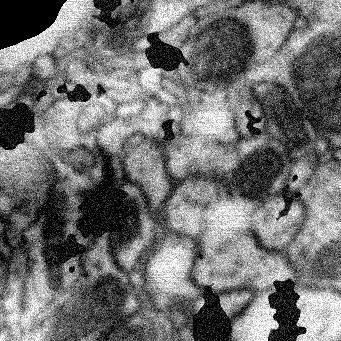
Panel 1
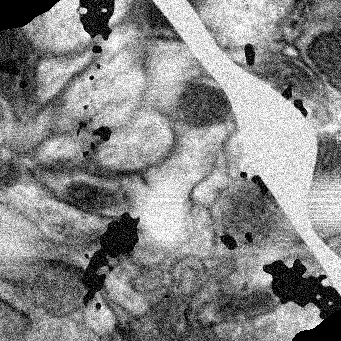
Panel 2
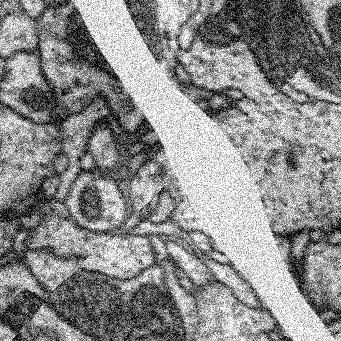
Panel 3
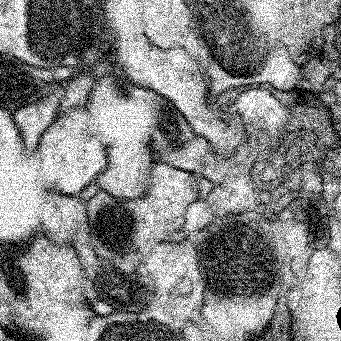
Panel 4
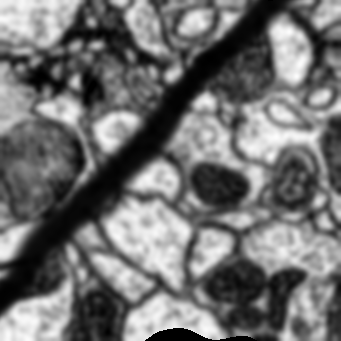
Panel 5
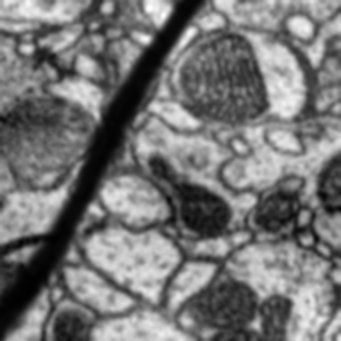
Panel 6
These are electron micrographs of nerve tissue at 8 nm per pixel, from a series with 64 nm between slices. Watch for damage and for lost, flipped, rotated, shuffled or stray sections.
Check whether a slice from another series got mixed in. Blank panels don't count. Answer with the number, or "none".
3

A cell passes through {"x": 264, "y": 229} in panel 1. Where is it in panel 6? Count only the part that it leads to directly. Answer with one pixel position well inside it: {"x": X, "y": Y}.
{"x": 191, "y": 277}

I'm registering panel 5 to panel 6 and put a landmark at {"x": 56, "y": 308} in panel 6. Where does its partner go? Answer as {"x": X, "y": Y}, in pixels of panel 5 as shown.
{"x": 82, "y": 297}

